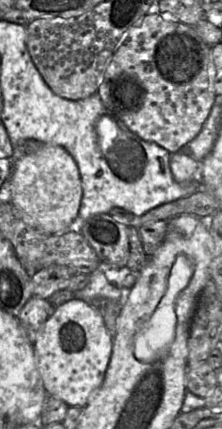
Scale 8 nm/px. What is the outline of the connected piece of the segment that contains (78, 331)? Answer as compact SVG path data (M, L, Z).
M74 297L55 306L52 315L45 322L41 333L33 344L38 373L49 396L56 397L69 407L84 408L92 393L102 384L108 369L113 350L110 337L101 314L89 302Z

